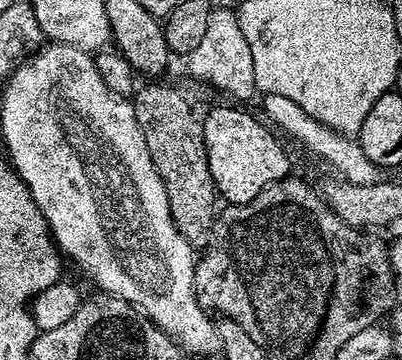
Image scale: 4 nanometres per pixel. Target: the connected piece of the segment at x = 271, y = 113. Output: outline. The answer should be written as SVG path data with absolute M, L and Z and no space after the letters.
M262 94L260 100L262 100L262 108L267 114L265 117L283 135L286 133L288 137L295 138L312 157L319 158L320 161L332 166L335 175L351 182L353 186L367 186L379 181L380 168L376 164L372 164L372 160L368 160L368 156L364 156L364 152L358 147L358 143L353 137L334 133L324 124L320 124L320 120L308 116L308 112L304 112L304 108L300 108L300 104L288 100L288 96Z

